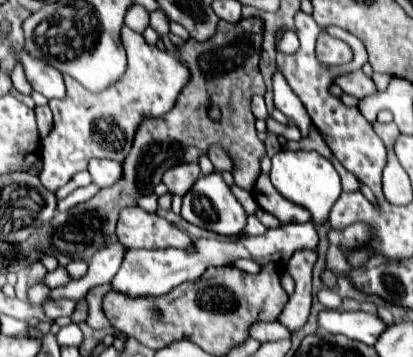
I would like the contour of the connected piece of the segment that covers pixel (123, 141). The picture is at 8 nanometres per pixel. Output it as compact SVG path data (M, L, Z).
M126 25L122 27L122 43L128 55L128 69L122 75L120 83L114 83L108 91L90 93L84 91L74 79L66 79L66 99L52 99L50 109L54 113L54 127L42 141L42 161L44 169L40 181L56 191L72 175L84 171L92 157L96 159L114 159L124 161L130 153L136 129L140 123L150 117L160 117L168 113L180 91L190 81L190 71L170 53L160 51L144 41L144 37Z

